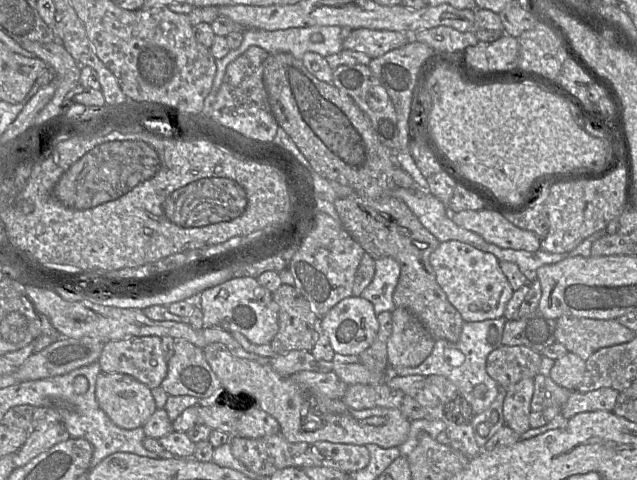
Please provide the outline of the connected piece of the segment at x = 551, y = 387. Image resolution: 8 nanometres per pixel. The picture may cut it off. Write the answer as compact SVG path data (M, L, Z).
M539 373L534 378L531 412L540 412L549 407L562 409L571 393L571 390L557 385L549 376Z

